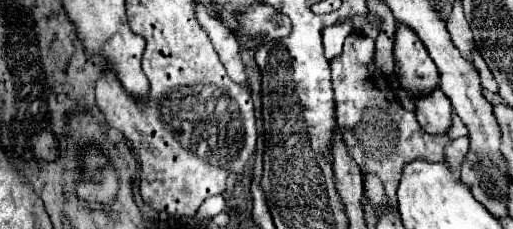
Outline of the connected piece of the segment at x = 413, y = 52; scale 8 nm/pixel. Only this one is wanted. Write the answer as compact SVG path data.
M397 24L395 32L395 74L401 86L411 94L427 94L439 84L439 72L425 46L417 36L413 36L411 28L405 24Z

